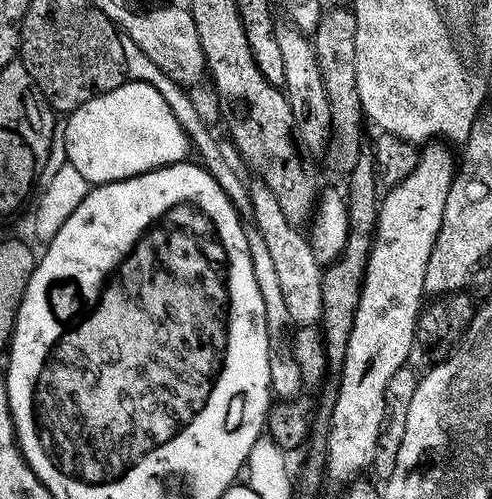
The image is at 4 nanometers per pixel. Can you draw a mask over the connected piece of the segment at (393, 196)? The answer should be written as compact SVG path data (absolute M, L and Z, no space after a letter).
M428 143L419 150L417 165L412 173L406 175L399 184L391 186L389 192L383 194L376 215L376 236L372 239L372 250L366 254L368 266L364 269L364 282L358 285L360 298L358 311L354 315L354 331L350 331L350 343L346 343L344 366L338 375L338 392L332 426L328 428L328 465L326 461L326 477L332 481L351 483L361 476L363 469L371 470L378 447L379 433L386 418L386 389L394 373L409 364L414 353L416 341L416 320L420 318L422 302L425 300L424 280L426 279L426 263L432 254L434 239L438 235L438 227L442 227L442 210L446 207L446 195L450 191L450 183L458 168L457 162L443 149L440 143Z

